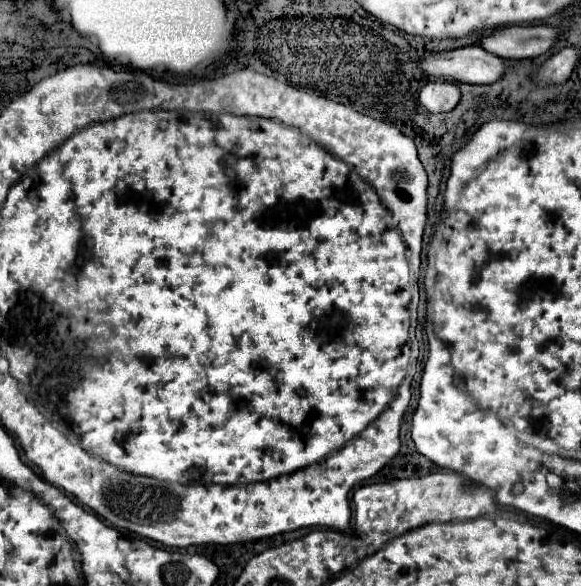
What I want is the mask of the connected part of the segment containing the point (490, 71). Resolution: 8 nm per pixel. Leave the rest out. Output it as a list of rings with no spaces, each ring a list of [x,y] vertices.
[[[465,46],[447,52],[433,52],[417,64],[427,76],[445,76],[467,84],[491,84],[505,72],[505,60],[491,56],[481,46]]]

